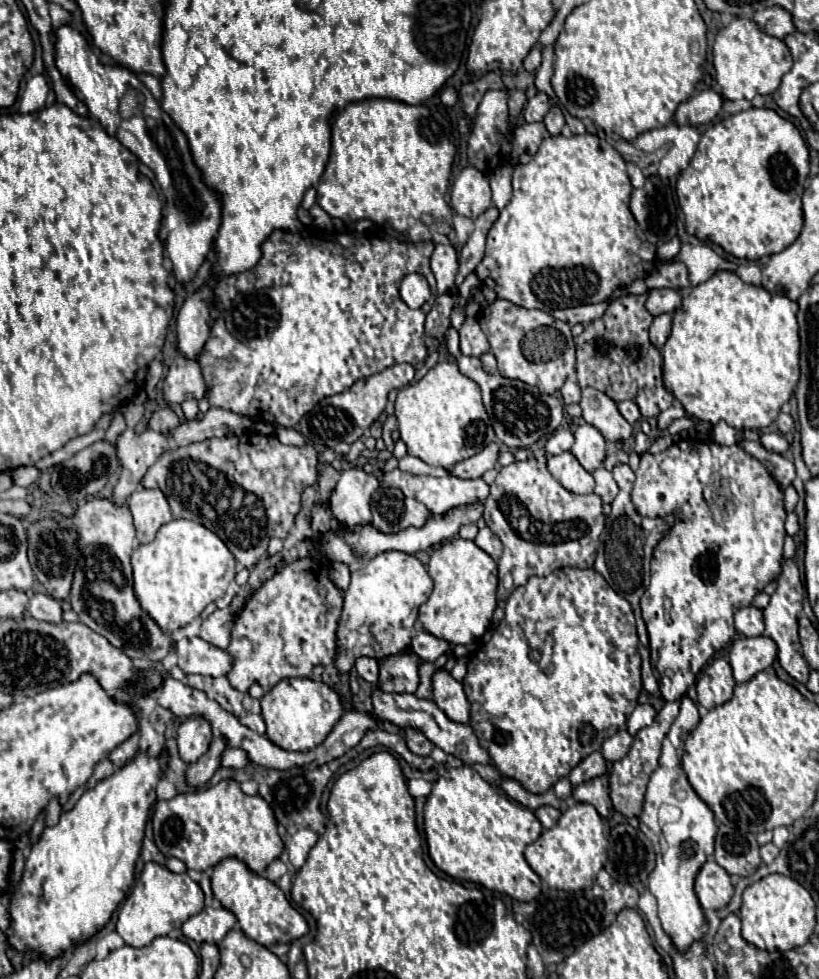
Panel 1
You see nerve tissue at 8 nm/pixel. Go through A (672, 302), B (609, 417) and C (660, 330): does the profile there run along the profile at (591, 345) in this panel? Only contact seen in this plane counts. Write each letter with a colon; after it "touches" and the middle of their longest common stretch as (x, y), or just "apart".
A: touches (646, 307)
B: touches (601, 391)
C: touches (649, 338)

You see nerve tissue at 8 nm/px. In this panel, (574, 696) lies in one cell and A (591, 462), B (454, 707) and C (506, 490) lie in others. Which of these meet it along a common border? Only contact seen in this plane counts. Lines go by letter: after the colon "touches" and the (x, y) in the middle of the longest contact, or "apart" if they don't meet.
A: apart
B: touches (467, 700)
C: touches (546, 575)

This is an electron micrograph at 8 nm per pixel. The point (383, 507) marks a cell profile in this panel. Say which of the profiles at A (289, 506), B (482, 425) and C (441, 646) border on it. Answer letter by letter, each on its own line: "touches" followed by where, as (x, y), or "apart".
A: apart
B: apart
C: apart

